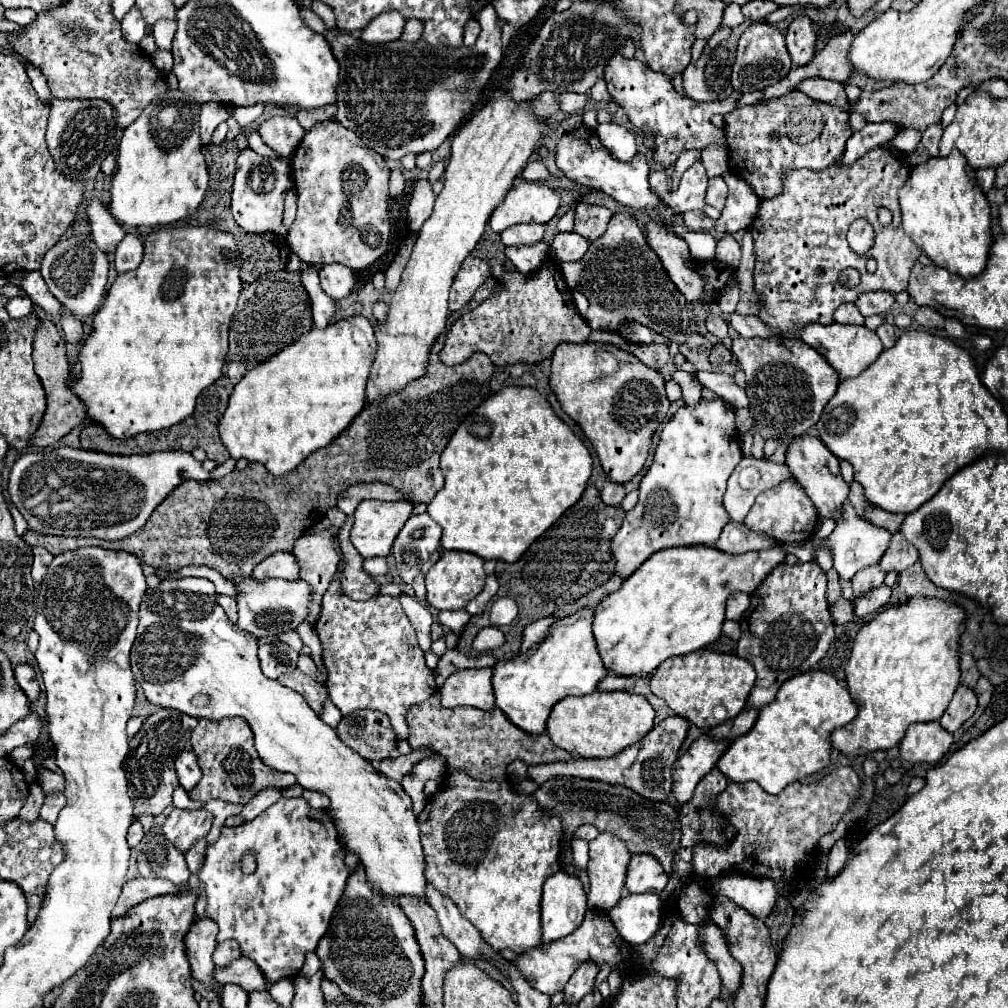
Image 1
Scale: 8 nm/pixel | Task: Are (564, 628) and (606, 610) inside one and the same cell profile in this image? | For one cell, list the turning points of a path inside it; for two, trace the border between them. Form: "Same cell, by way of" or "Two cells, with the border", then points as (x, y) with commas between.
Two cells, with the border (595, 610), (595, 620), (592, 626), (593, 635), (595, 635), (597, 647), (599, 648), (599, 653), (601, 654), (603, 663), (610, 672)

